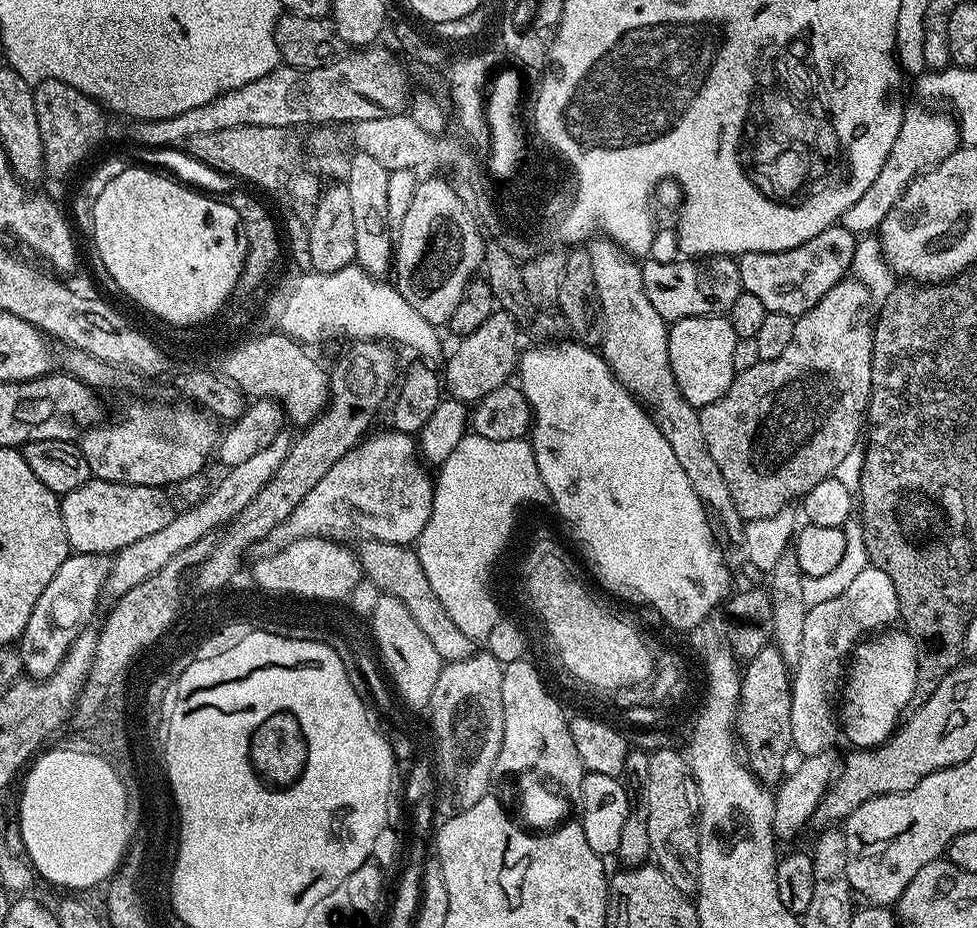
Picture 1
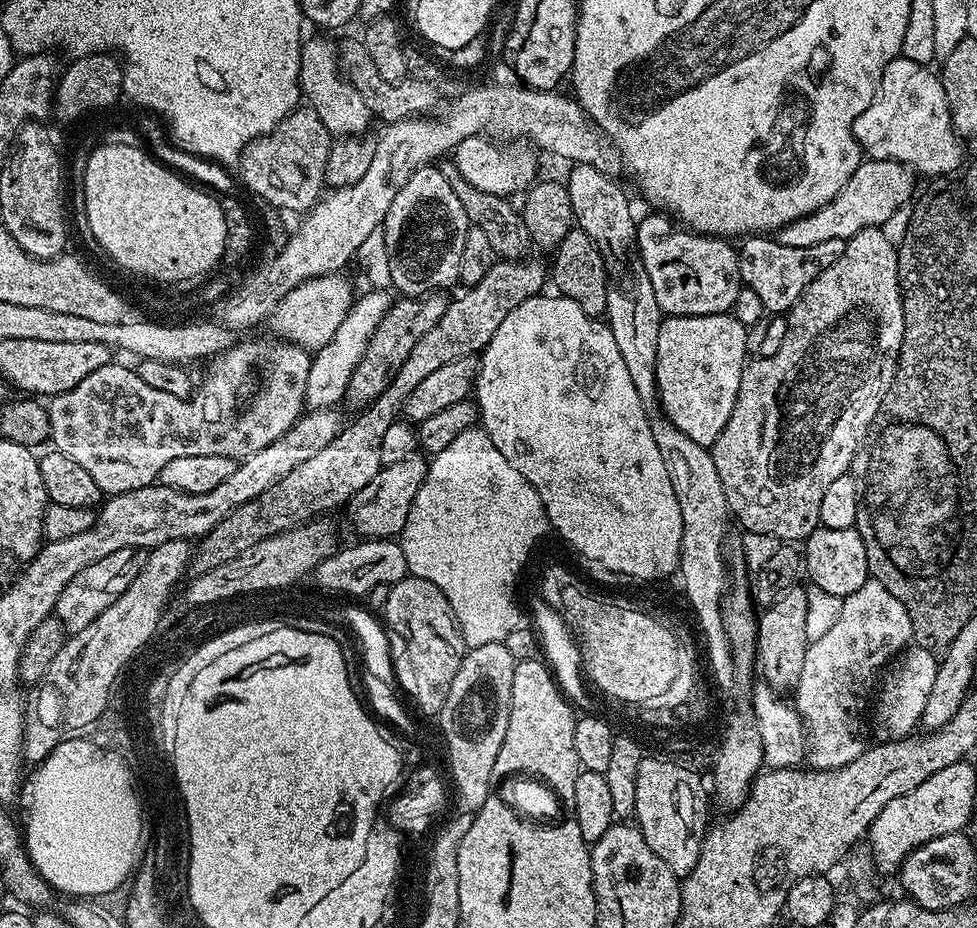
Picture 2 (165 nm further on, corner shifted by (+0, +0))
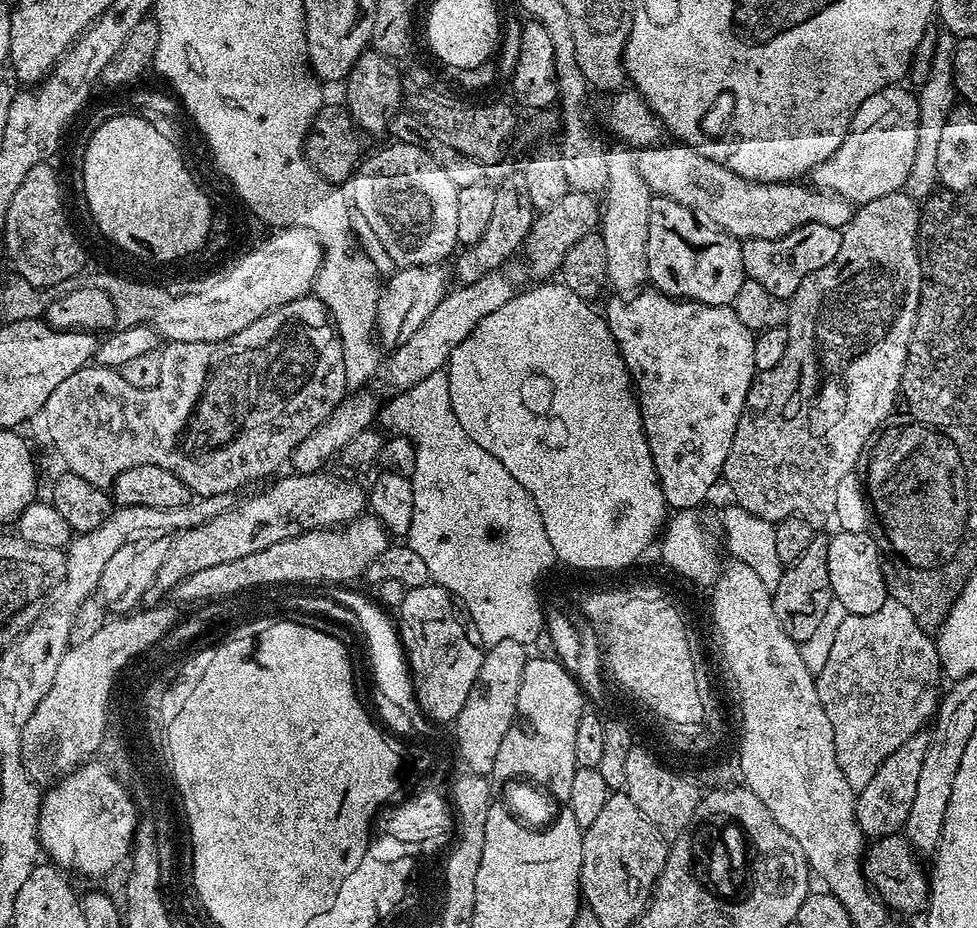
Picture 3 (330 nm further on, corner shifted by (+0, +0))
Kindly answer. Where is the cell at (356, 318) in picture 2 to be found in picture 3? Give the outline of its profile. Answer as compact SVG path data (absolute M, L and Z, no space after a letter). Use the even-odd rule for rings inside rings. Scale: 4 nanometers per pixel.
M440 266L401 268L387 277L380 290L376 315L378 340L385 349L395 349L397 344L402 344L406 338L410 338L410 334L414 334L414 330L418 330L418 326L422 326L422 322L426 322L426 318L434 314L438 302L444 300L450 283L448 284L442 269Z

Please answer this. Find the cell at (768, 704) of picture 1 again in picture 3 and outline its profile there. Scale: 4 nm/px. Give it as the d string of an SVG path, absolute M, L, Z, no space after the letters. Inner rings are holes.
M824 534L813 535L810 546L802 553L802 558L787 565L781 571L784 573L781 574L780 581L772 588L772 605L778 623L797 642L814 634L814 630L822 623L822 618L826 618L826 606L830 606L834 598L830 586L830 566L826 566L829 537L820 535Z

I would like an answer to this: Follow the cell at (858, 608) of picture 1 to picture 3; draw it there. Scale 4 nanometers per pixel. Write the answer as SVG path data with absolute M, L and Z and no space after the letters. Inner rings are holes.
M891 598L879 610L874 610L874 614L848 615L844 619L830 645L826 666L815 673L815 678L818 702L822 702L822 710L826 710L826 718L830 718L834 730L838 766L842 766L842 775L855 793L874 778L878 766L882 766L898 746L929 727L942 699L942 673L935 639L914 622L914 614L910 614L902 602Z

